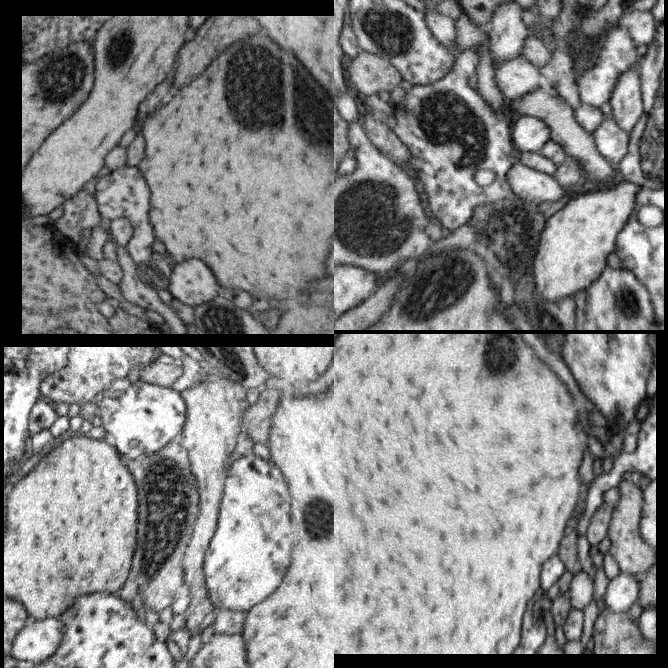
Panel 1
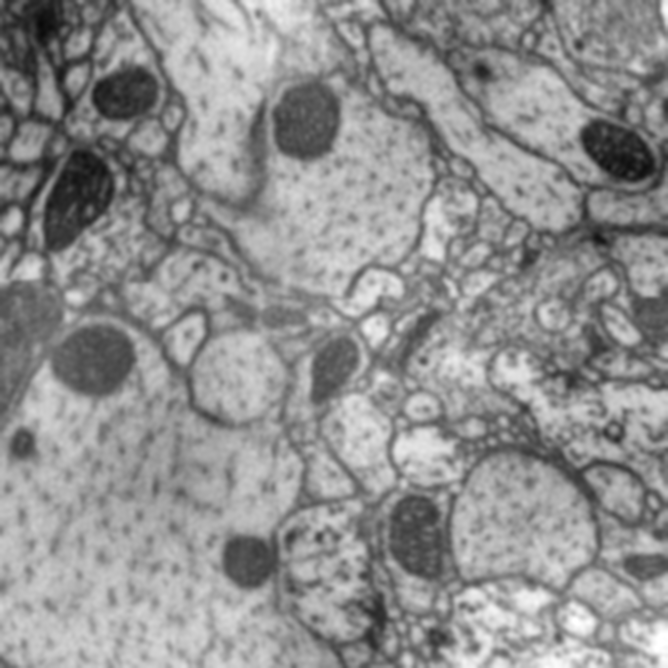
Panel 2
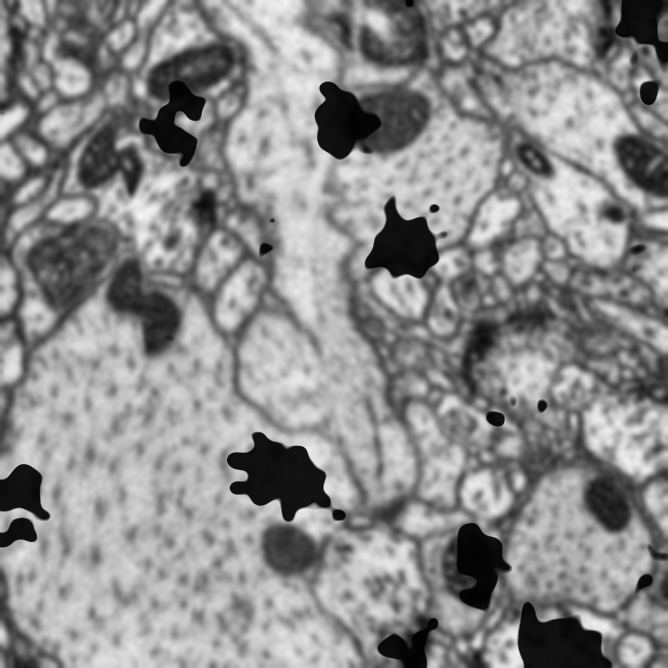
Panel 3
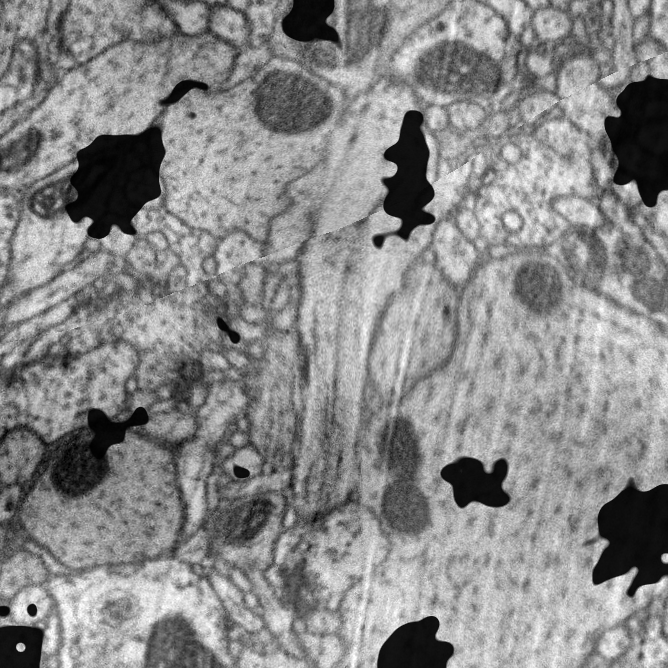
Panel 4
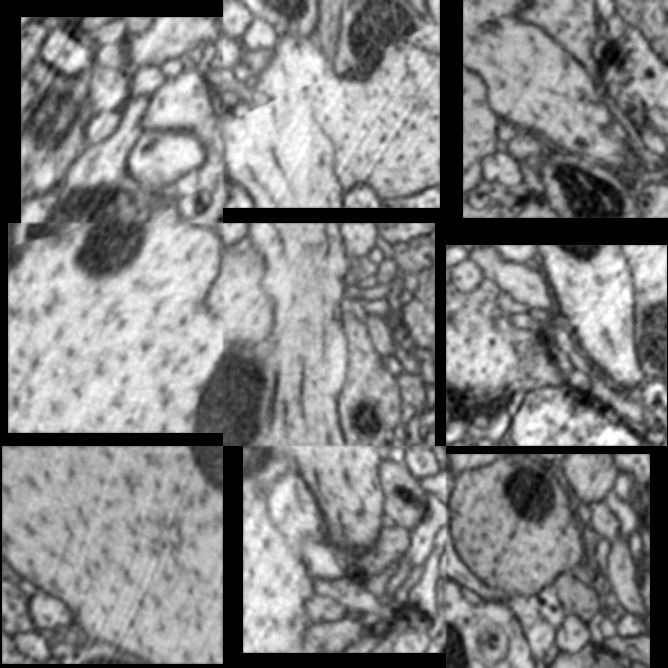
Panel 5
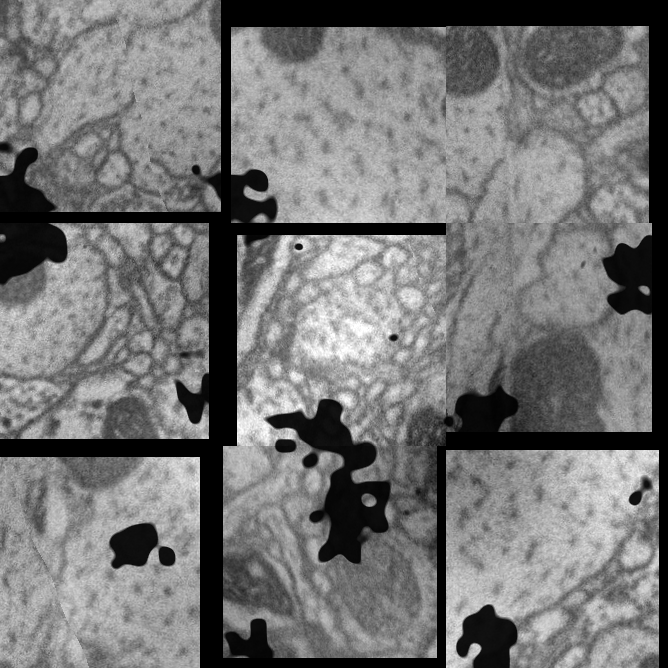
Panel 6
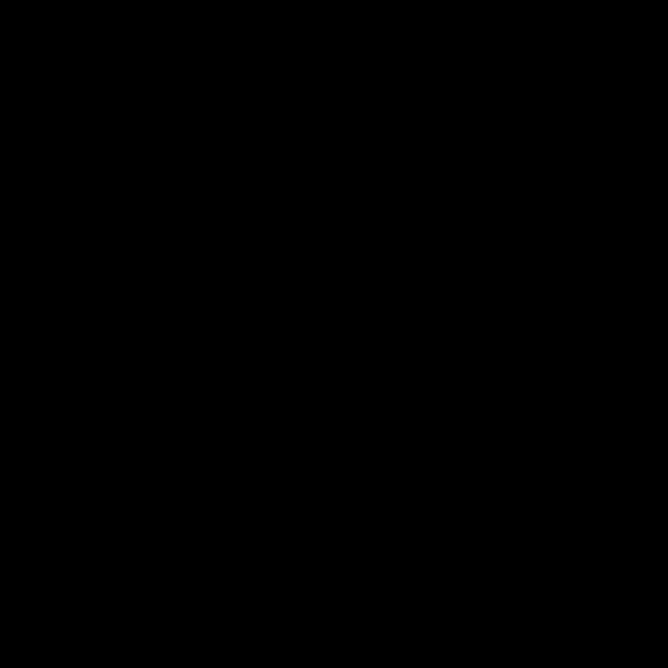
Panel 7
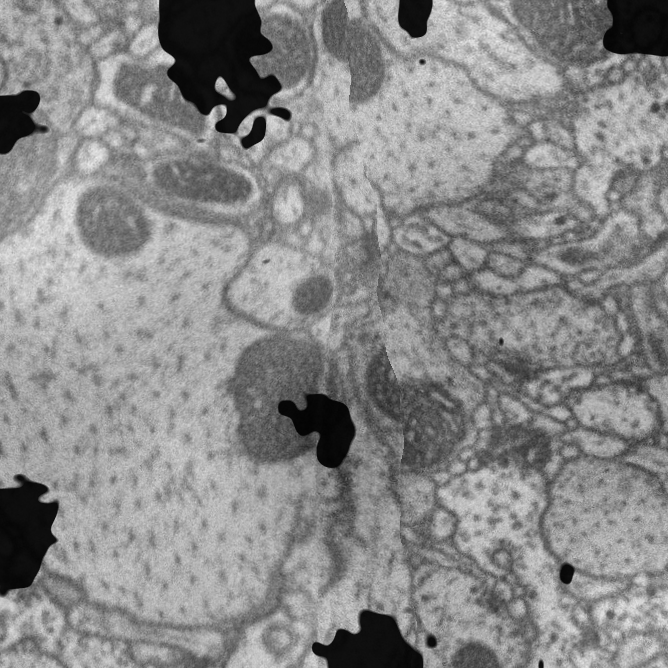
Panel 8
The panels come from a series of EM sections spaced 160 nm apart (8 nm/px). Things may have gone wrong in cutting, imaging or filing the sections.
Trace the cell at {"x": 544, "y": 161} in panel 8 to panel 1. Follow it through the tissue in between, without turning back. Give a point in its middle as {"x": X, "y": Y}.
{"x": 122, "y": 194}

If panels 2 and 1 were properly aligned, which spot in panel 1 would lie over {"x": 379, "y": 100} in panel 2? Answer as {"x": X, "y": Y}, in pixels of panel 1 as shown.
{"x": 182, "y": 68}

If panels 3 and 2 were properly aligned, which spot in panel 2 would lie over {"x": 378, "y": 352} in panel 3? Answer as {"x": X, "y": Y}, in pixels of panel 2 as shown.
{"x": 310, "y": 337}

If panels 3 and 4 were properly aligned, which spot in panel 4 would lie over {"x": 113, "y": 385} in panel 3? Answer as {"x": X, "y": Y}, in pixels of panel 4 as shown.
{"x": 576, "y": 398}

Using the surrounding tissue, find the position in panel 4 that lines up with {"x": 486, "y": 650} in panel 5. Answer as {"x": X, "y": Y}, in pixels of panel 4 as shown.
{"x": 121, "y": 623}

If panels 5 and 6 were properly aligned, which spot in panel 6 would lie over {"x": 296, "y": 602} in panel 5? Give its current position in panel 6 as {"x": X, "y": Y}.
{"x": 58, "y": 662}

